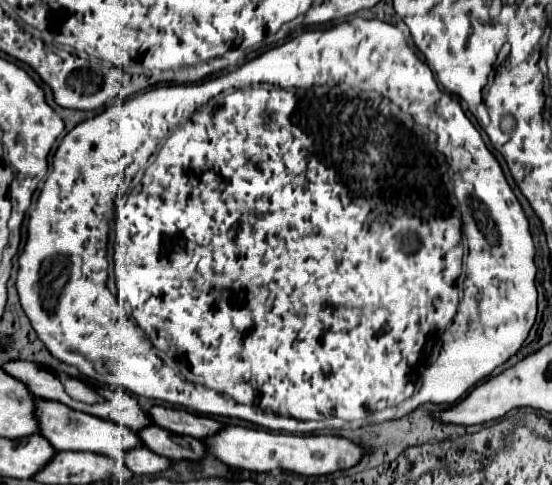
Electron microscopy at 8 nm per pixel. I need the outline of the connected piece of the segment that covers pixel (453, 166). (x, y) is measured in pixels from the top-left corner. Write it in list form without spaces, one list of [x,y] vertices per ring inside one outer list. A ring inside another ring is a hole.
[[[348,18],[348,20],[342,20],[342,22],[338,22],[338,24],[334,24],[334,26],[332,26],[332,28],[326,28],[326,30],[324,30],[324,32],[322,32],[322,30],[308,30],[308,32],[304,32],[304,34],[300,34],[300,36],[296,36],[296,38],[292,38],[292,40],[288,40],[288,42],[286,42],[286,44],[282,44],[282,46],[276,46],[276,48],[270,48],[270,50],[266,50],[266,52],[264,52],[264,54],[260,54],[260,56],[258,56],[258,58],[254,58],[254,60],[250,60],[250,62],[246,62],[246,64],[244,64],[244,66],[240,66],[240,68],[238,68],[238,70],[234,70],[234,72],[228,72],[228,74],[222,74],[222,76],[218,76],[218,78],[212,78],[212,80],[204,80],[204,82],[200,82],[200,84],[192,84],[192,86],[184,86],[184,84],[176,84],[176,86],[156,86],[156,88],[152,88],[152,90],[148,90],[148,92],[142,92],[142,94],[138,94],[138,96],[134,96],[134,98],[127,98],[127,99],[120,99],[120,98],[116,98],[116,99],[114,99],[114,104],[112,104],[112,106],[110,106],[110,108],[106,108],[106,110],[104,110],[104,112],[100,112],[100,114],[96,114],[96,116],[94,116],[94,118],[90,118],[90,120],[84,120],[84,122],[82,122],[82,124],[78,124],[78,126],[76,126],[76,128],[74,128],[74,130],[70,130],[70,132],[68,132],[68,134],[66,134],[66,136],[64,136],[64,140],[62,140],[62,142],[60,142],[60,146],[58,146],[58,150],[56,150],[56,154],[54,154],[54,158],[52,158],[52,172],[50,172],[50,176],[48,176],[48,178],[46,178],[46,182],[44,182],[44,188],[42,188],[42,192],[40,192],[40,198],[38,198],[38,202],[36,202],[36,208],[34,208],[34,212],[30,212],[30,222],[28,222],[28,238],[26,238],[26,246],[24,246],[24,250],[22,250],[22,254],[20,254],[20,258],[18,258],[18,278],[16,278],[16,288],[18,288],[18,294],[20,294],[20,304],[22,304],[22,310],[24,310],[24,312],[26,312],[26,316],[28,316],[28,320],[30,320],[30,324],[32,324],[32,328],[34,328],[34,330],[36,330],[36,334],[38,334],[38,338],[40,338],[40,340],[42,340],[42,342],[44,342],[44,346],[46,346],[46,348],[48,348],[48,352],[50,352],[50,354],[52,354],[52,356],[54,356],[54,358],[58,358],[58,360],[60,360],[60,362],[64,362],[64,364],[70,364],[70,366],[76,366],[76,368],[78,368],[78,370],[80,370],[80,372],[82,372],[82,374],[84,374],[84,376],[88,376],[88,378],[92,378],[92,380],[96,380],[96,382],[98,382],[98,383],[100,383],[100,384],[101,384],[101,385],[105,385],[105,386],[109,386],[109,387],[118,387],[118,386],[120,386],[120,388],[124,388],[124,390],[128,390],[128,392],[132,392],[132,394],[136,394],[136,396],[144,396],[144,398],[152,398],[152,400],[164,400],[164,402],[166,402],[166,404],[172,404],[172,406],[178,406],[178,408],[186,408],[186,410],[192,410],[192,412],[198,412],[198,414],[220,414],[220,416],[228,416],[228,418],[240,418],[240,420],[246,420],[246,422],[252,422],[252,424],[258,424],[258,426],[264,426],[264,428],[268,428],[268,430],[280,430],[280,432],[287,432],[287,433],[302,433],[302,434],[307,434],[307,433],[314,433],[314,432],[317,432],[317,431],[320,431],[320,430],[323,430],[323,429],[327,429],[327,424],[326,424],[326,419],[324,419],[324,420],[320,420],[320,418],[330,418],[330,416],[336,416],[336,418],[342,418],[342,420],[344,420],[344,421],[345,421],[345,422],[348,422],[348,423],[347,423],[347,424],[346,424],[346,425],[345,425],[345,426],[344,426],[344,428],[346,428],[346,429],[347,429],[347,428],[348,428],[348,427],[347,427],[347,426],[350,426],[350,429],[351,429],[351,430],[355,430],[355,429],[356,429],[356,427],[355,427],[355,426],[356,426],[356,425],[354,425],[354,422],[355,422],[355,421],[354,421],[354,420],[364,420],[364,418],[370,418],[370,416],[374,416],[374,414],[376,414],[376,412],[380,412],[380,410],[386,410],[386,408],[392,408],[392,406],[398,406],[398,404],[400,404],[400,402],[402,402],[402,400],[406,400],[406,402],[404,402],[404,406],[402,406],[402,412],[404,412],[404,408],[406,408],[406,412],[404,412],[404,414],[408,414],[408,412],[412,412],[412,410],[414,410],[414,408],[418,408],[418,406],[420,406],[420,404],[426,404],[426,402],[432,402],[432,404],[454,404],[454,402],[456,402],[456,400],[458,400],[458,398],[462,398],[462,396],[464,396],[464,394],[466,394],[466,392],[468,392],[468,390],[470,390],[470,386],[476,386],[476,384],[478,384],[478,382],[480,382],[480,380],[484,380],[484,378],[486,378],[486,376],[490,376],[490,374],[492,374],[492,372],[494,372],[494,368],[498,368],[498,366],[500,366],[500,364],[504,364],[504,362],[506,362],[506,360],[508,360],[508,358],[510,358],[510,356],[512,356],[512,354],[516,354],[516,352],[518,352],[518,348],[520,348],[520,346],[522,346],[522,344],[524,344],[524,340],[526,340],[526,338],[528,338],[528,332],[530,332],[530,328],[532,328],[532,324],[534,324],[534,318],[536,318],[536,286],[534,286],[534,276],[536,276],[536,266],[534,266],[534,254],[536,254],[536,250],[534,250],[534,242],[532,242],[532,236],[530,236],[530,230],[528,230],[528,220],[526,220],[526,216],[524,216],[524,212],[522,212],[522,206],[520,206],[520,202],[518,202],[518,200],[516,200],[516,196],[514,196],[514,194],[512,194],[512,190],[510,190],[510,186],[508,186],[508,182],[506,182],[506,178],[504,178],[504,172],[502,172],[502,168],[500,168],[500,164],[498,164],[498,160],[496,160],[496,158],[494,158],[494,154],[492,154],[492,152],[490,152],[490,150],[488,150],[488,148],[486,148],[486,144],[484,144],[484,140],[482,140],[482,136],[480,136],[480,132],[478,132],[478,130],[476,130],[476,128],[474,128],[474,124],[472,124],[472,122],[470,122],[470,120],[468,120],[468,118],[466,118],[466,114],[464,114],[464,112],[462,112],[462,106],[460,106],[460,102],[458,102],[458,100],[454,100],[454,98],[452,98],[452,96],[450,96],[450,94],[447,94],[447,93],[446,93],[446,94],[444,94],[444,92],[443,92],[443,91],[441,91],[441,90],[440,90],[440,88],[438,88],[438,84],[437,84],[437,83],[436,83],[436,80],[432,80],[432,70],[430,70],[430,68],[428,68],[428,66],[426,66],[426,64],[424,64],[424,62],[420,62],[420,58],[418,58],[418,56],[416,56],[416,54],[414,54],[414,52],[412,52],[412,48],[410,48],[410,46],[408,46],[408,42],[406,42],[406,38],[404,38],[404,34],[402,34],[402,32],[400,32],[400,30],[398,30],[398,28],[396,28],[396,26],[392,26],[392,24],[386,24],[386,22],[380,22],[380,20],[364,20],[364,18]],[[404,112],[408,112],[408,114],[410,114],[410,116],[412,116],[412,118],[414,118],[414,120],[416,120],[416,122],[418,122],[418,124],[422,124],[422,126],[426,126],[426,128],[428,128],[428,130],[430,130],[430,132],[434,132],[434,134],[436,134],[436,136],[438,136],[438,150],[440,150],[440,152],[442,152],[442,154],[444,154],[444,156],[446,156],[446,160],[444,160],[444,156],[442,156],[442,154],[440,154],[440,152],[438,152],[438,150],[436,150],[436,142],[424,142],[424,130],[410,130],[410,122],[406,122],[406,120],[410,120],[410,118],[408,118],[408,114],[404,114]],[[340,134],[344,134],[344,136],[346,136],[346,156],[344,156],[344,142],[340,142]],[[120,196],[126,196],[126,202],[124,202],[124,204],[128,204],[128,214],[126,214],[126,212],[124,212],[124,214],[120,214],[120,212],[118,212],[118,210],[120,210],[120,208],[118,208],[118,206],[116,206],[116,204],[118,204],[118,198],[120,198]],[[464,204],[468,204],[468,206],[466,206],[466,212],[468,212],[468,220],[462,220],[462,218],[460,218],[460,216],[462,216],[462,206],[464,206]],[[110,218],[116,218],[116,220],[118,220],[118,244],[120,244],[120,250],[118,250],[118,252],[116,252],[116,276],[118,276],[118,296],[120,296],[120,298],[124,298],[124,302],[128,302],[128,304],[130,304],[130,308],[132,308],[132,318],[134,318],[134,320],[136,320],[136,322],[134,322],[134,320],[132,320],[132,318],[130,318],[130,316],[128,316],[128,314],[126,314],[126,310],[124,310],[124,308],[122,308],[122,306],[120,306],[120,304],[118,304],[118,300],[116,300],[116,296],[114,296],[114,294],[112,294],[112,292],[110,292],[110,290],[108,290],[108,286],[106,286],[106,280],[108,280],[108,252],[106,252],[106,250],[108,250],[108,230],[110,230]],[[50,232],[52,232],[52,242],[58,242],[58,248],[56,248],[56,246],[54,246],[54,248],[52,248],[52,246],[50,246],[50,242],[48,242],[48,236],[50,236]],[[500,234],[508,234],[508,254],[506,254],[506,252],[504,252],[504,242],[500,242]],[[462,236],[464,236],[464,238],[466,238],[466,242],[468,242],[468,258],[466,258],[466,278],[464,278],[464,284],[462,284],[462,296],[464,296],[464,302],[460,302],[460,294],[458,294],[458,284],[456,284],[456,280],[458,280],[458,278],[460,278],[460,276],[462,276],[462,258],[464,258],[464,246],[462,246]],[[62,294],[66,294],[66,298],[68,298],[68,300],[70,300],[70,302],[68,302],[68,308],[66,308],[66,312],[62,312]],[[408,370],[414,370],[414,372],[412,372],[412,374],[418,374],[418,376],[416,376],[416,380],[418,380],[418,384],[416,384],[416,394],[412,394],[412,398],[408,398],[408,374],[410,374],[410,372],[408,372]]]

